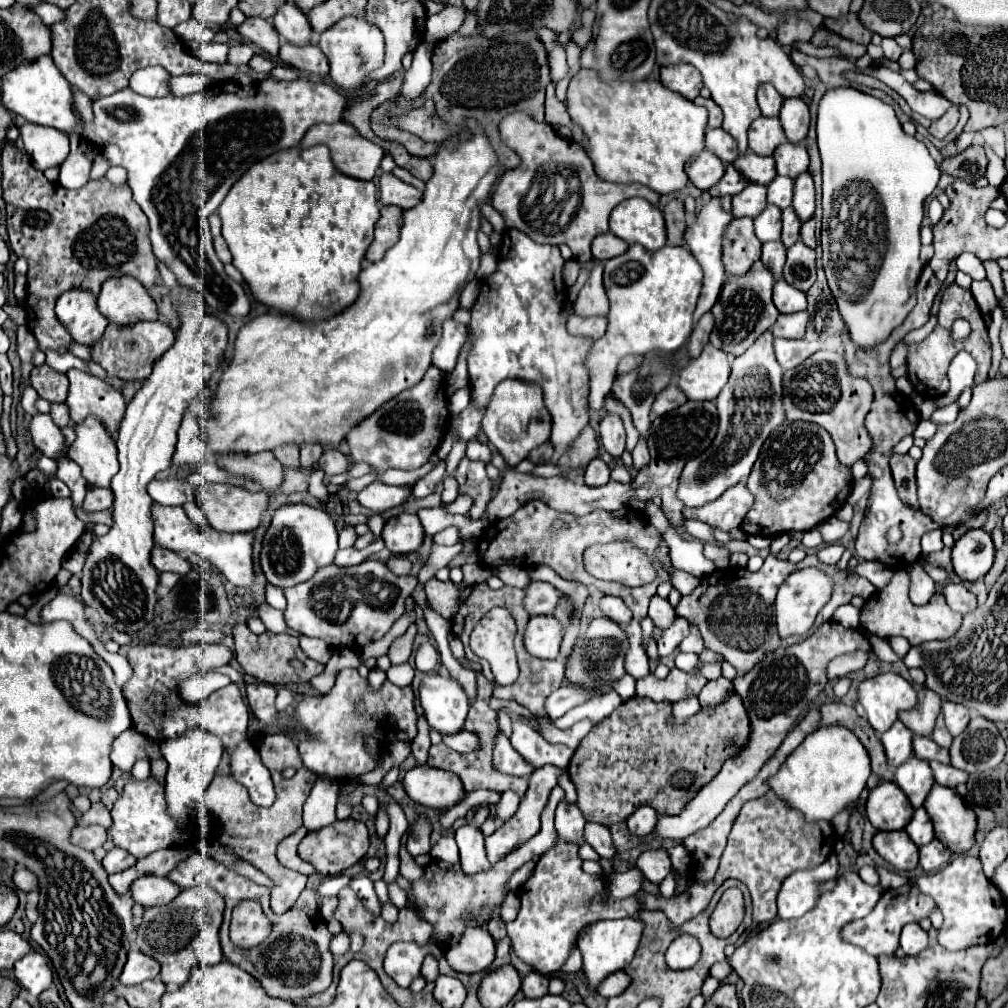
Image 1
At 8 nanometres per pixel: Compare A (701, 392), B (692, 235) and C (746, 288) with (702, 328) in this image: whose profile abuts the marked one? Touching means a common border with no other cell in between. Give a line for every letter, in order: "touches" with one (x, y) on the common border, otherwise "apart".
A: touches (700, 353)
B: touches (702, 315)
C: touches (713, 325)

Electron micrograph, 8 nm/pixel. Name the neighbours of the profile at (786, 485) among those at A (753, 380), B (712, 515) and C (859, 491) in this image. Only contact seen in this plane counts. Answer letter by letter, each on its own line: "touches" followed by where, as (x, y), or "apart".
A: touches (760, 449)
B: touches (752, 504)
C: touches (850, 492)

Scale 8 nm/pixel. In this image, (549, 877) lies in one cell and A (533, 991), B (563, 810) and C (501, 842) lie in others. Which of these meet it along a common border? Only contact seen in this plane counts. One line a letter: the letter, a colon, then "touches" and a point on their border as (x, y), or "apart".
A: touches (541, 973)
B: touches (568, 843)
C: apart

